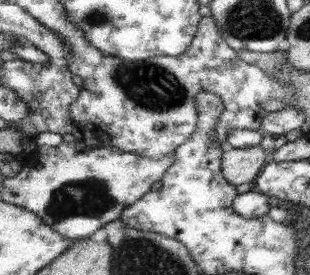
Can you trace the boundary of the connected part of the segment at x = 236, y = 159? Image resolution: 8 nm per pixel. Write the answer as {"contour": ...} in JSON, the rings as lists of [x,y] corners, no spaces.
{"contour":[[[263,147],[252,149],[225,149],[222,169],[225,179],[231,185],[245,185],[257,180],[267,165],[267,151]]]}

